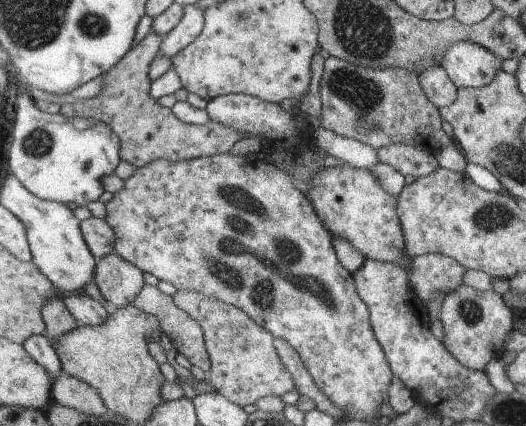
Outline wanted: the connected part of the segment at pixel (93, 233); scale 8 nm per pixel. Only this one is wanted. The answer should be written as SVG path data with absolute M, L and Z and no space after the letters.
M90 217L82 220L81 226L89 249L98 261L116 252L117 238L106 219Z

